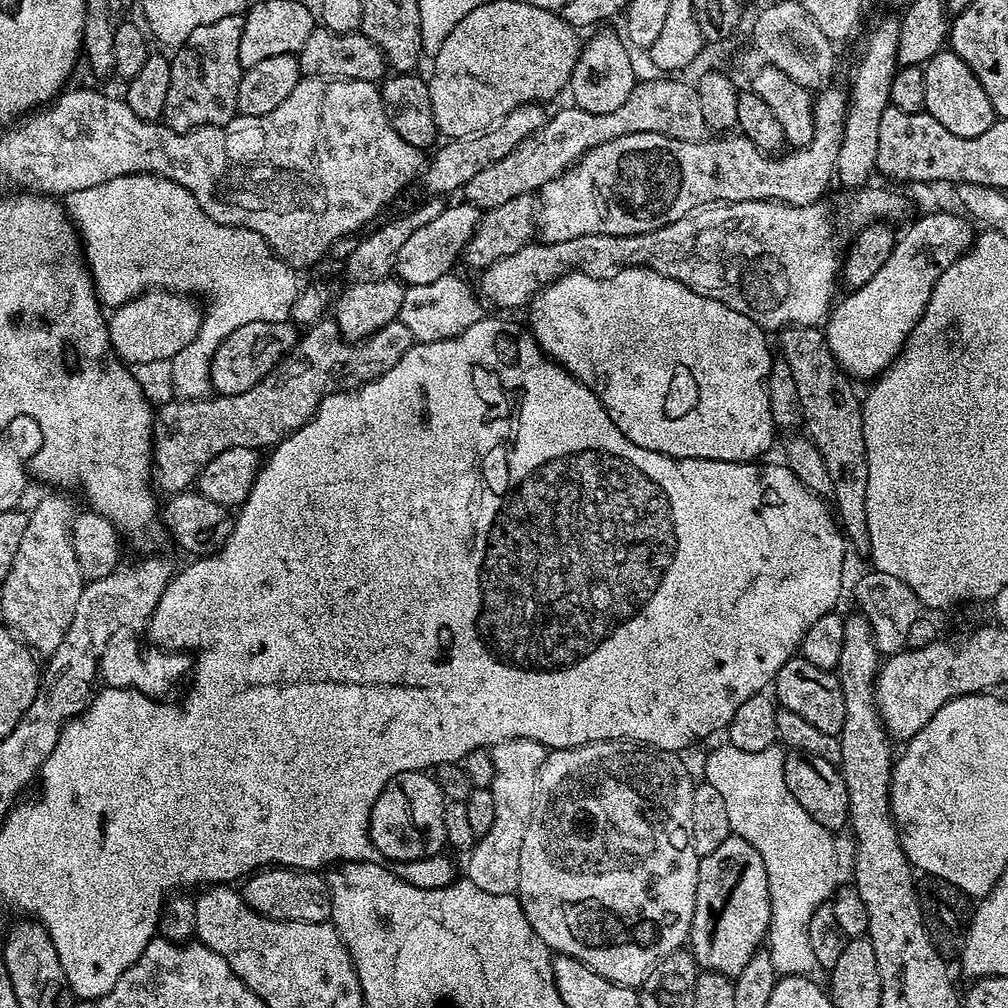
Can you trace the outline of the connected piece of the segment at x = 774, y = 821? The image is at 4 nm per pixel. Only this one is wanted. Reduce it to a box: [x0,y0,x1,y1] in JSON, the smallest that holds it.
[745,746,838,976]

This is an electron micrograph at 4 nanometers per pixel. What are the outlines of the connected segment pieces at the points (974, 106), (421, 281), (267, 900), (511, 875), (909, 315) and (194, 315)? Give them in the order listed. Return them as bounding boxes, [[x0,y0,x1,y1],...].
[[923,50,998,138],[394,202,481,286],[240,866,332,923],[466,738,546,894],[826,212,974,381],[107,290,202,366]]

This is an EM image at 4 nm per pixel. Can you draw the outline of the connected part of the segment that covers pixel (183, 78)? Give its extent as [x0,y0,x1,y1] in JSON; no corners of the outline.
[162,15,243,132]

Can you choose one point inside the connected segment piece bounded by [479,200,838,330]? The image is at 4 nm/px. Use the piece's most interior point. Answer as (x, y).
(774, 262)

